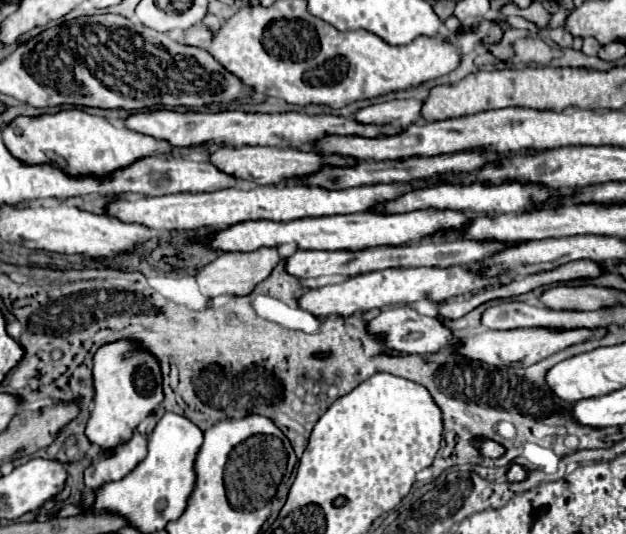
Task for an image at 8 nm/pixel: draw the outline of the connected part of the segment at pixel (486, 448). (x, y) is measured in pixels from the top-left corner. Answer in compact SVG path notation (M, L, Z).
M477 441L475 445L477 445L479 451L481 451L483 455L487 455L487 457L501 457L501 455L505 453L505 449L503 449L499 443L495 443L495 441Z

